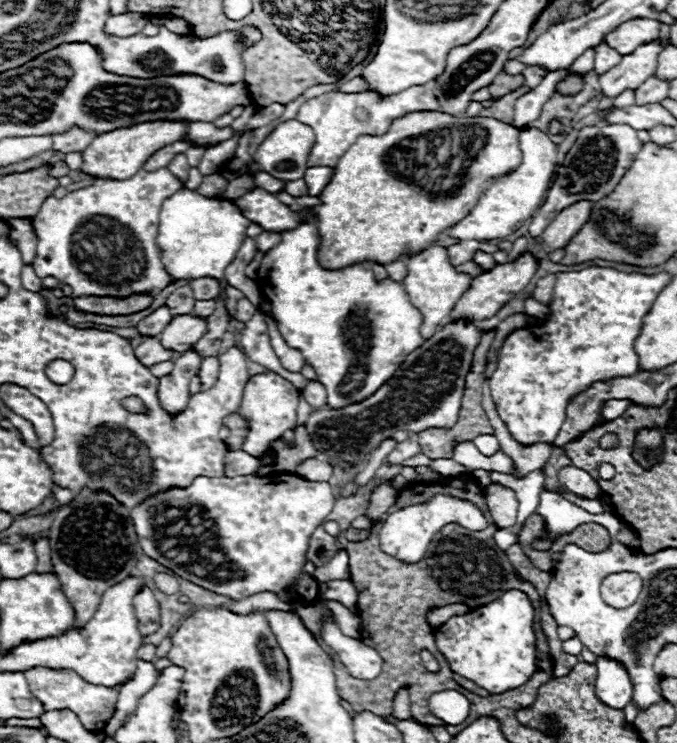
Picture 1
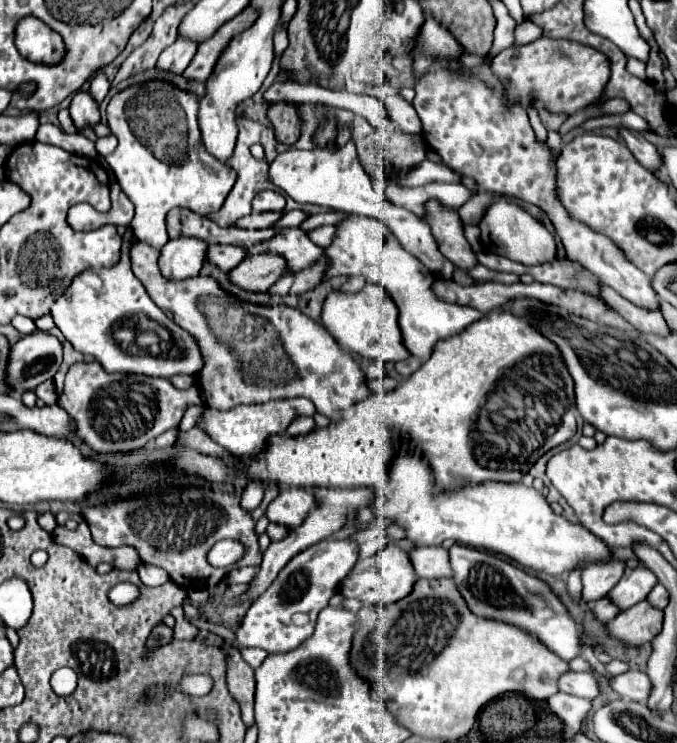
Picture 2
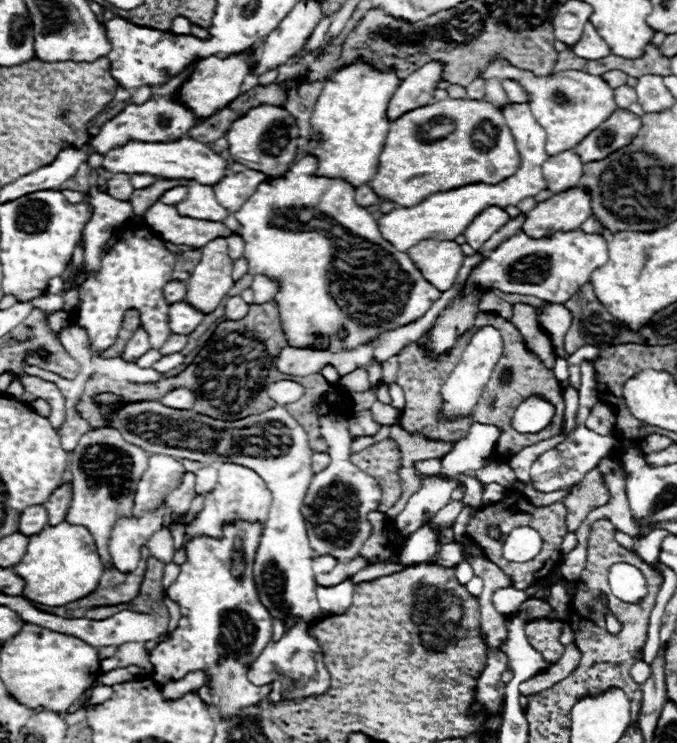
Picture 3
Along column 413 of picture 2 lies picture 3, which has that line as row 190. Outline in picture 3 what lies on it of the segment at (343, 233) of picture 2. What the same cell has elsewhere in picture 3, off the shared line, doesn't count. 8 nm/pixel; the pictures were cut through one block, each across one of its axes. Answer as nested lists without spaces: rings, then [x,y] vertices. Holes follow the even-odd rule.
[[[308,154],[294,162],[284,176],[260,182],[256,192],[238,212],[234,212],[234,216],[240,222],[238,234],[244,240],[248,272],[280,278],[282,288],[274,296],[274,302],[278,304],[282,328],[290,346],[310,348],[314,332],[320,332],[330,336],[330,352],[342,352],[418,320],[428,312],[442,292],[422,278],[420,270],[406,252],[398,252],[380,236],[374,216],[354,200],[356,188],[352,188],[346,180],[314,176],[316,166],[318,160]],[[338,326],[348,330],[348,338],[344,342],[336,338]]]

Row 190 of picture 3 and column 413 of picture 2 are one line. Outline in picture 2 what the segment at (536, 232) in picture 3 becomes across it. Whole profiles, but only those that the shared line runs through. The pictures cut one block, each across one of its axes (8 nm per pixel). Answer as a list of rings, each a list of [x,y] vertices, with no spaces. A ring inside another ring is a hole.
[[[388,542],[376,554],[376,562],[358,560],[354,570],[342,580],[340,592],[346,598],[358,598],[370,606],[382,606],[382,604],[392,604],[406,598],[412,592],[414,582],[416,582],[416,572],[414,572],[414,566],[410,564],[408,552],[402,550],[396,542]]]

